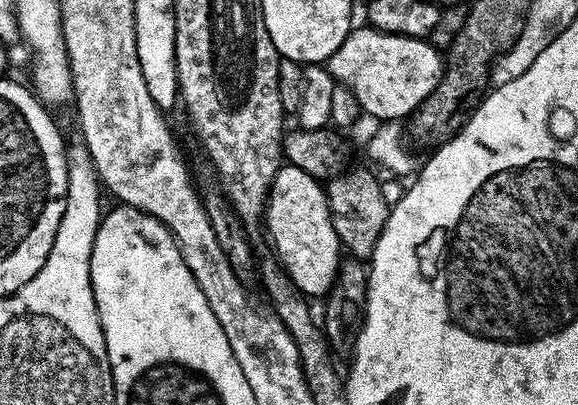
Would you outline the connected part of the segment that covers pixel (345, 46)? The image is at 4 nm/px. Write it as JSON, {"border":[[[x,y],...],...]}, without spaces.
{"border":[[[370,26],[352,27],[351,33],[341,42],[341,46],[325,62],[332,78],[353,90],[357,102],[361,102],[364,113],[369,117],[376,116],[379,122],[402,121],[402,116],[410,117],[419,104],[425,102],[431,91],[438,86],[443,77],[444,57],[440,49],[426,39],[418,36],[398,36],[388,32],[379,32]]]}

